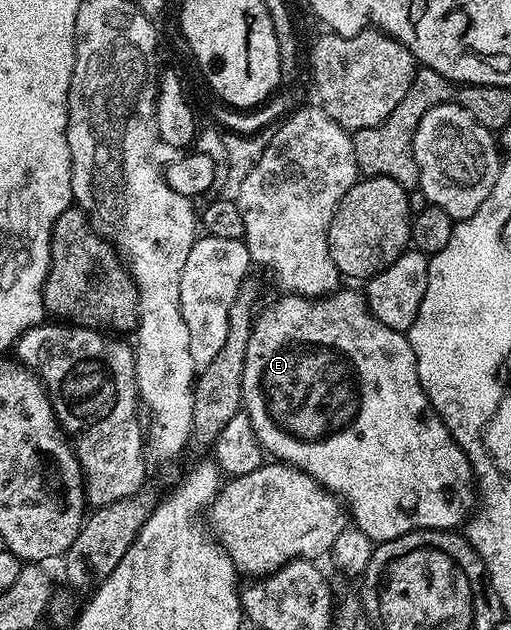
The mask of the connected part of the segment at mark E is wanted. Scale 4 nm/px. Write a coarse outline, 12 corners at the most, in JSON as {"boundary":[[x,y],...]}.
{"boundary":[[355,291],[258,312],[242,414],[378,544],[475,474]]}

